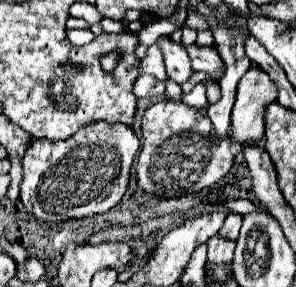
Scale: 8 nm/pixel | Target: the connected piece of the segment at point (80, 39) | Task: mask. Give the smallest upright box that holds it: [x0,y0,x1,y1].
[67,29,94,46]

